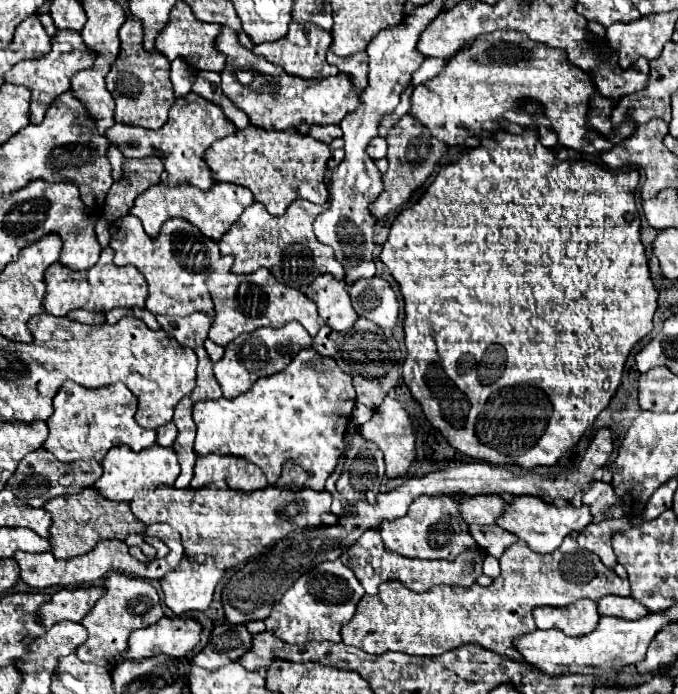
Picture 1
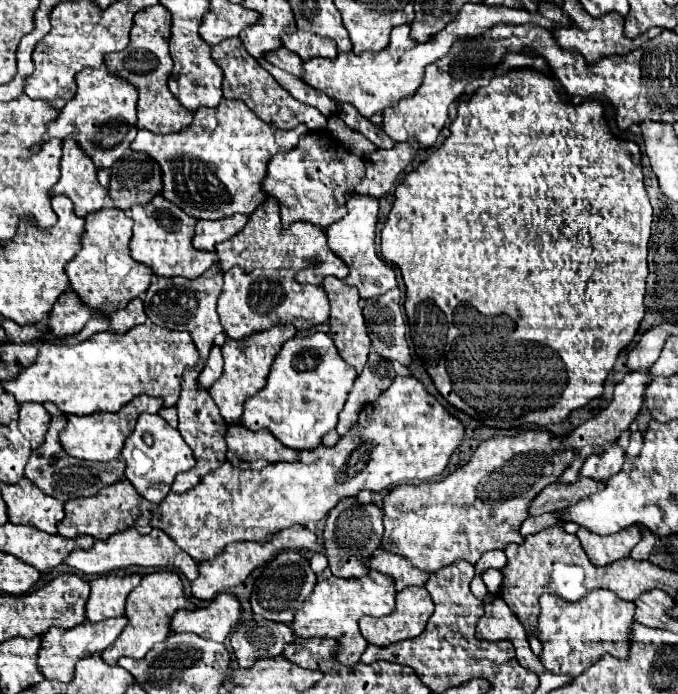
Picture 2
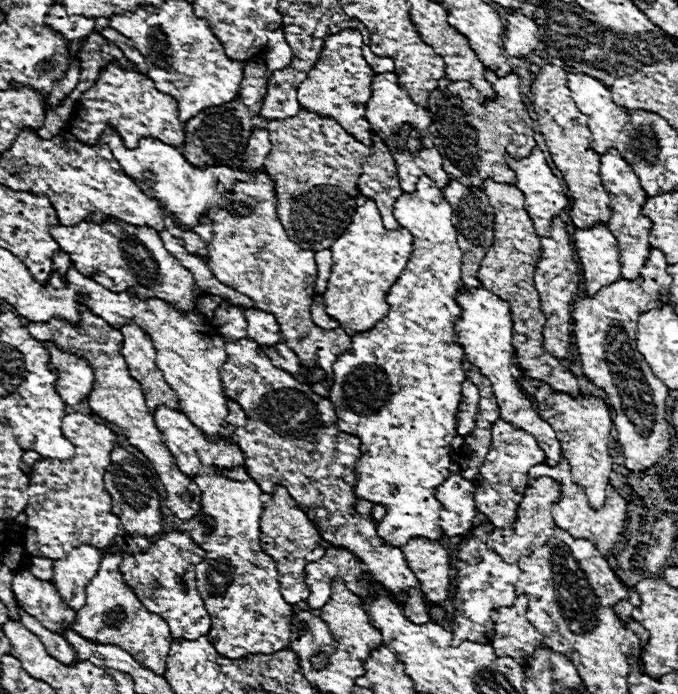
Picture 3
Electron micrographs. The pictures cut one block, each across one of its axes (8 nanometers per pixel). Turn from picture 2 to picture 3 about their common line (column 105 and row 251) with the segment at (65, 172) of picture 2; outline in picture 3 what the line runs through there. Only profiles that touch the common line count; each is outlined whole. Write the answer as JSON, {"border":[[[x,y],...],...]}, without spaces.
{"border":[[[184,230],[184,232],[180,234],[180,240],[182,240],[184,248],[186,248],[190,254],[198,254],[198,256],[200,256],[200,252],[206,248],[206,246],[204,246],[204,240],[202,240],[196,232],[192,232],[192,230]]]}

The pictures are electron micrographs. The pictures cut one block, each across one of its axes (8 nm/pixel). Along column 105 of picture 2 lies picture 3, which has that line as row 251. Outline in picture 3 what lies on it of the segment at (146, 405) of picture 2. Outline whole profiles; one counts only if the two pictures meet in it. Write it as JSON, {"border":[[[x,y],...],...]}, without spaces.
{"border":[[[422,176],[414,194],[402,194],[396,200],[394,214],[400,226],[414,236],[412,256],[398,278],[400,282],[396,280],[386,296],[386,302],[390,304],[390,312],[386,316],[388,320],[380,320],[372,330],[356,334],[352,338],[352,354],[340,354],[340,358],[334,362],[336,380],[328,398],[334,404],[338,428],[346,434],[356,434],[362,442],[364,454],[356,462],[358,480],[354,492],[358,498],[386,506],[386,516],[378,522],[378,534],[390,546],[402,548],[412,538],[440,540],[442,536],[438,516],[440,502],[434,498],[434,488],[450,476],[448,466],[452,448],[448,446],[456,436],[456,412],[466,376],[462,368],[464,350],[454,340],[454,326],[460,318],[456,292],[460,286],[462,250],[458,248],[456,228],[452,226],[452,208],[444,200],[442,190],[438,190],[428,176]]]}

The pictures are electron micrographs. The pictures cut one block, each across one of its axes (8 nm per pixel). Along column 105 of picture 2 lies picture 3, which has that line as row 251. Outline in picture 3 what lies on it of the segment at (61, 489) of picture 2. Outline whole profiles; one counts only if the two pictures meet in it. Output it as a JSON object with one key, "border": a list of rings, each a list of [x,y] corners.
{"border":[[[450,180],[448,186],[442,190],[444,198],[448,198],[448,204],[452,206],[454,212],[454,226],[460,234],[458,238],[458,246],[460,250],[464,250],[464,258],[462,258],[462,286],[466,290],[476,290],[476,286],[480,286],[478,280],[478,268],[480,262],[484,258],[484,254],[488,252],[488,248],[494,242],[494,210],[488,204],[488,198],[484,196],[482,190],[476,190],[472,186],[462,186],[456,180]]]}

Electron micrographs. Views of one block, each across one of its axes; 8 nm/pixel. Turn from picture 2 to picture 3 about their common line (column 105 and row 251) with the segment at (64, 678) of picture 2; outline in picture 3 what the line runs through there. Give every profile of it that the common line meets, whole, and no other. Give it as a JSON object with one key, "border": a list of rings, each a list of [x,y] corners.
{"border":[[[610,148],[604,154],[602,166],[600,166],[600,178],[604,182],[604,190],[608,190],[610,208],[614,212],[614,216],[608,222],[608,228],[612,230],[614,238],[618,238],[620,260],[622,260],[622,278],[638,278],[640,270],[642,270],[642,266],[644,266],[644,262],[648,260],[648,254],[650,254],[648,236],[650,236],[650,230],[652,230],[652,222],[640,214],[648,196],[646,196],[644,188],[640,186],[640,180],[634,174],[632,166],[628,166],[628,162],[620,156],[618,150]]]}

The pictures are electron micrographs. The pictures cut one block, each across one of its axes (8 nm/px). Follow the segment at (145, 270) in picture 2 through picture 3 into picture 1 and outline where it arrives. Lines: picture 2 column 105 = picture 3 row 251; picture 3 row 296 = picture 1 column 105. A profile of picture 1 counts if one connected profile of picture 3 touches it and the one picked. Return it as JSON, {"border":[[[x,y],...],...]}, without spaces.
{"border":[[[110,248],[102,250],[102,256],[98,264],[86,272],[74,272],[70,268],[64,268],[62,264],[52,264],[46,274],[46,296],[42,300],[42,306],[52,316],[66,316],[70,310],[84,308],[94,312],[108,312],[112,308],[144,308],[146,296],[148,296],[148,284],[144,276],[134,266],[118,268],[112,262],[114,252]]]}

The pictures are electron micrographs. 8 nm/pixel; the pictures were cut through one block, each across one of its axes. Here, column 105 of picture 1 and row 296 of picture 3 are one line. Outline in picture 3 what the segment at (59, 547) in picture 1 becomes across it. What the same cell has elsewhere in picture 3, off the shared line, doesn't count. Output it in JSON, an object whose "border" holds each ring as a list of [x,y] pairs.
{"border":[[[494,180],[484,182],[484,194],[488,196],[490,206],[496,210],[496,220],[494,220],[494,244],[480,262],[478,280],[486,290],[508,302],[514,322],[514,348],[528,378],[542,380],[558,392],[576,396],[580,394],[576,376],[566,366],[562,366],[558,358],[552,358],[552,354],[548,354],[542,346],[542,330],[546,316],[540,308],[540,298],[532,278],[536,270],[536,258],[540,258],[540,238],[536,236],[534,224],[528,212],[524,210],[524,196],[516,186],[498,184]]]}

